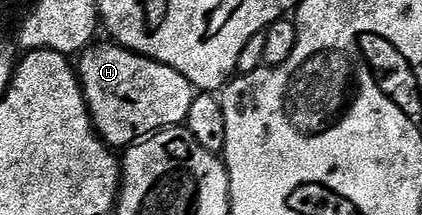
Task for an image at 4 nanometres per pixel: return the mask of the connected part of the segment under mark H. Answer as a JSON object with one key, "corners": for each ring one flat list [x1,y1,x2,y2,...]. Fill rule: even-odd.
{"corners":[[114,42,106,43,88,47,77,60,91,125,100,140,112,149,123,150,152,132,182,125,197,95,191,83,161,62,139,56]]}

